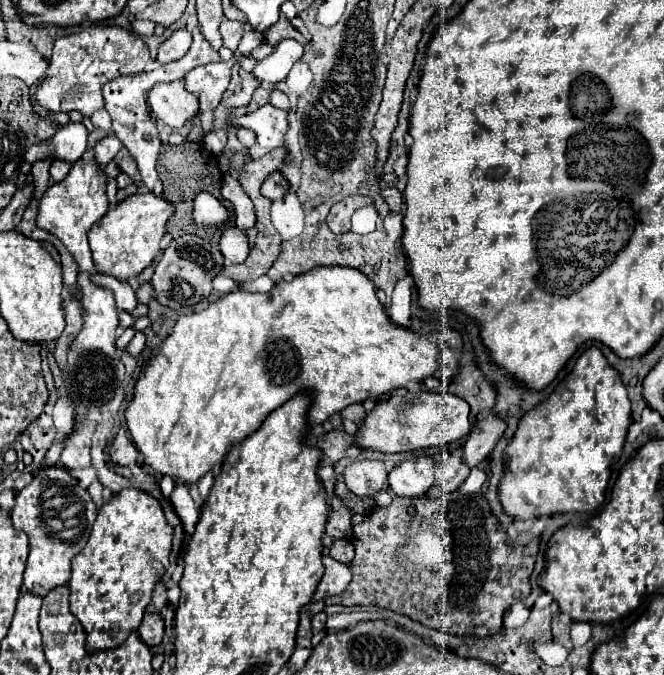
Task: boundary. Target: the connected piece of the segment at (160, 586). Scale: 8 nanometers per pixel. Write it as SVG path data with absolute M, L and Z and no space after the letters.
M158 581L156 585L154 585L154 593L152 593L152 603L148 605L148 613L160 613L160 609L164 607L168 603L168 599L166 599L166 585L162 583L162 581Z

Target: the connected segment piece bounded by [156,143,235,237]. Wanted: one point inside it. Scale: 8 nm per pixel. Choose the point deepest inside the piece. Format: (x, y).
(184, 170)

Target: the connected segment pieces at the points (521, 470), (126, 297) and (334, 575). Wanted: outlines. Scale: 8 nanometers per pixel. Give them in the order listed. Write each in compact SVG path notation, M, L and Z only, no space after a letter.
M586 349L572 373L538 407L528 411L504 452L504 476L498 483L502 511L514 519L538 519L560 513L592 513L604 503L612 463L622 455L630 425L630 401L620 373L612 369L600 349Z
M80 159L76 161L68 175L58 181L58 183L52 183L44 195L40 197L38 201L38 217L36 217L36 223L40 229L46 229L50 231L52 235L56 235L64 245L66 249L72 253L72 257L76 259L80 271L86 271L94 277L94 281L98 281L100 285L108 287L112 293L114 293L114 299L116 299L116 305L128 313L134 311L134 307L138 305L136 297L134 297L134 289L130 287L128 281L116 281L114 277L108 277L108 275L100 275L96 273L94 269L94 261L92 261L92 255L90 255L90 247L88 247L88 229L98 223L108 211L108 197L106 197L106 175L104 171L100 169L100 165L96 163L96 159L88 161L86 159Z
M324 557L322 561L324 561L326 571L324 571L316 591L314 591L314 597L312 597L314 601L322 601L322 599L326 599L330 595L340 595L342 589L348 587L348 583L352 579L352 573L350 573L348 565L336 561L332 557Z

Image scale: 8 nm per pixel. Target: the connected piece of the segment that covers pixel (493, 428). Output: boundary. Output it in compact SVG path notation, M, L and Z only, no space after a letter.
M494 413L486 417L486 421L476 423L476 429L472 429L462 445L462 461L472 469L480 465L488 453L494 449L496 441L504 433L504 421L498 419Z

